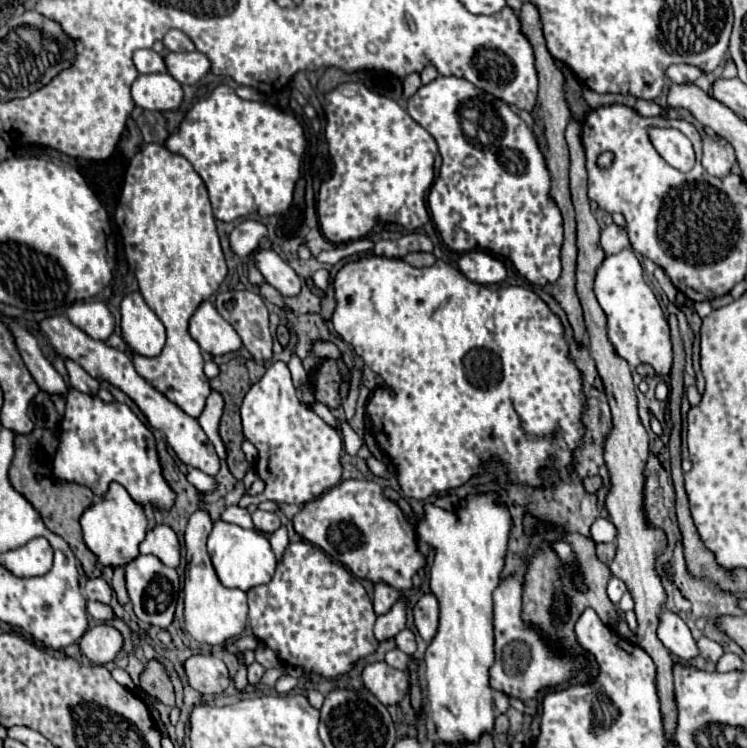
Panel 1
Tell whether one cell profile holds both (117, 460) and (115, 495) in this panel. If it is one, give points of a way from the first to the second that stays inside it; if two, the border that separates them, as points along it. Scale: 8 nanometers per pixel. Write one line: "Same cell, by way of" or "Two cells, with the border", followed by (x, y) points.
Two cells, with the border (95, 499), (99, 500), (107, 491), (109, 485), (112, 482), (117, 482), (125, 487), (129, 495), (137, 503), (144, 506)

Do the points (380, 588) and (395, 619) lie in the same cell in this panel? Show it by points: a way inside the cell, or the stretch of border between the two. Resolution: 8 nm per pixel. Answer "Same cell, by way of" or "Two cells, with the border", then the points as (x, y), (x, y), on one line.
Two cells, with the border (378, 616), (388, 613), (393, 608), (393, 605), (395, 605), (395, 603), (397, 603), (397, 601), (404, 594)

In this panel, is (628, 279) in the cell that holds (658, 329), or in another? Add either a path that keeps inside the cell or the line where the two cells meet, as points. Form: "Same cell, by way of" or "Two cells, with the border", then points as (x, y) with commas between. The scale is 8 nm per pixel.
Same cell, by way of (656, 328), (634, 282)

